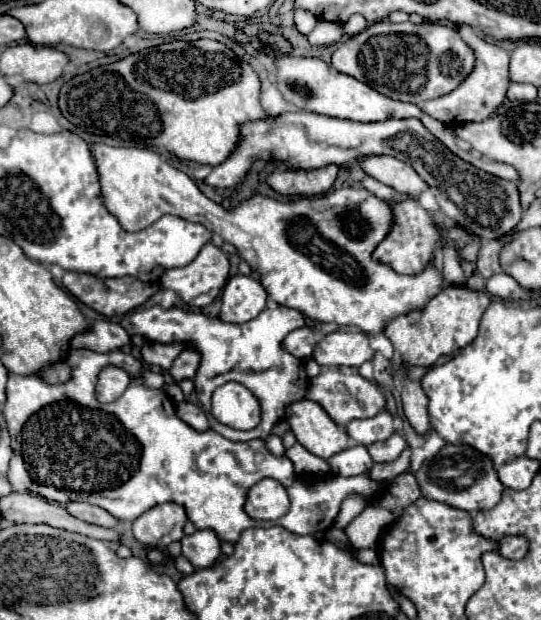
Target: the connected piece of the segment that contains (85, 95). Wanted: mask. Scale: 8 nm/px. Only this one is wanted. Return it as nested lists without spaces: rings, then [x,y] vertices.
[[[175,40],[71,78],[61,88],[59,108],[63,116],[81,130],[89,134],[107,134],[117,146],[163,146],[177,158],[219,166],[237,148],[241,140],[241,124],[269,118],[259,102],[259,92],[261,80],[257,72],[247,62],[241,66],[235,52],[223,42]]]

